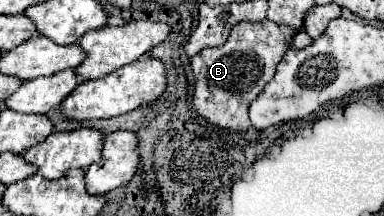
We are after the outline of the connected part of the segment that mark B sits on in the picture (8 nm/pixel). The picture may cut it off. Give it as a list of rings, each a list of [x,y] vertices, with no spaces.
[[[241,21],[229,33],[229,39],[221,47],[203,49],[191,59],[191,69],[195,75],[193,91],[193,111],[207,123],[233,133],[243,133],[251,127],[247,109],[251,101],[263,91],[263,87],[273,79],[277,63],[289,49],[289,41],[295,35],[289,27],[277,25],[273,21],[247,23]]]

